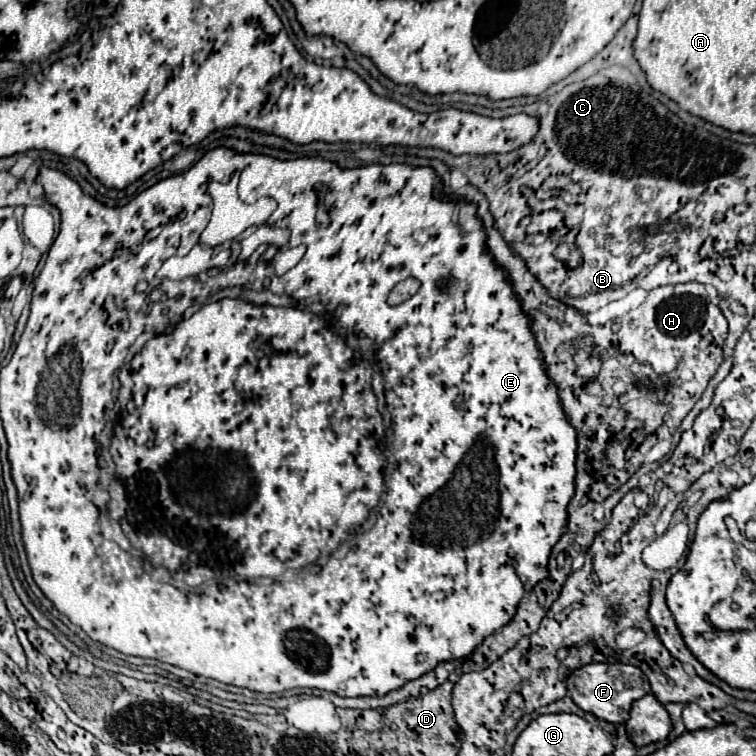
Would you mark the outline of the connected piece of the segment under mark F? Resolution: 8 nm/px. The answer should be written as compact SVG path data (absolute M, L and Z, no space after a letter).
M584 664L582 668L570 672L566 688L574 704L578 704L584 712L594 714L598 720L626 724L630 718L630 704L650 692L650 682L646 680L646 674L632 664Z

